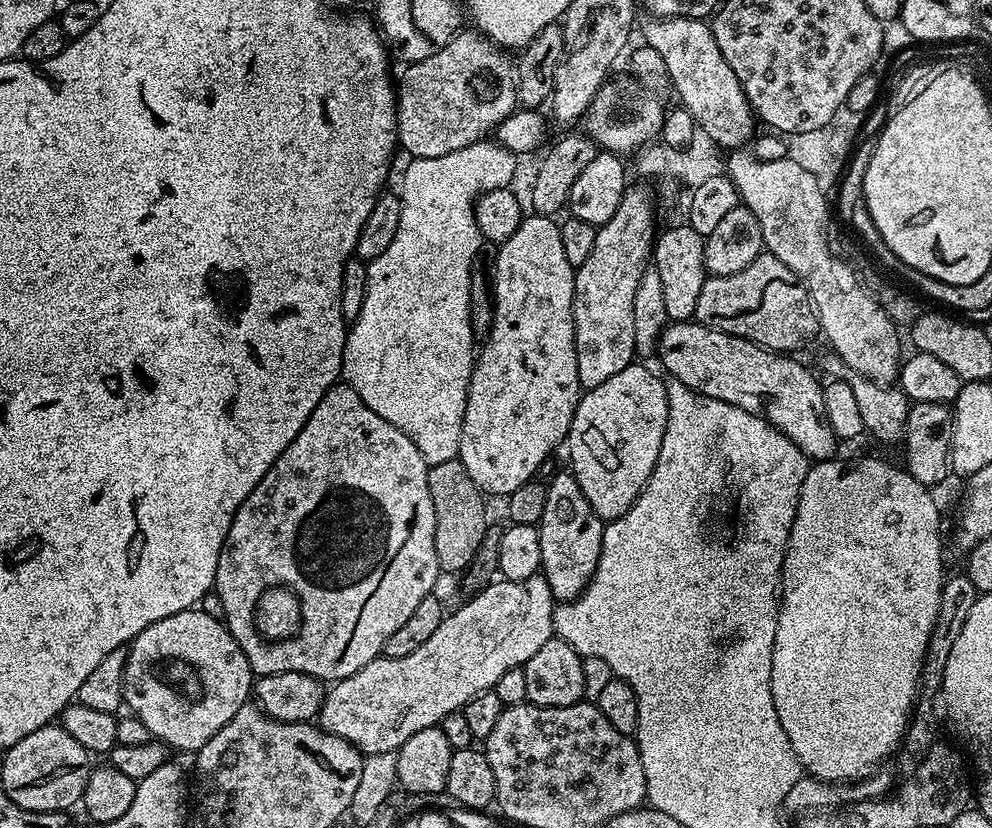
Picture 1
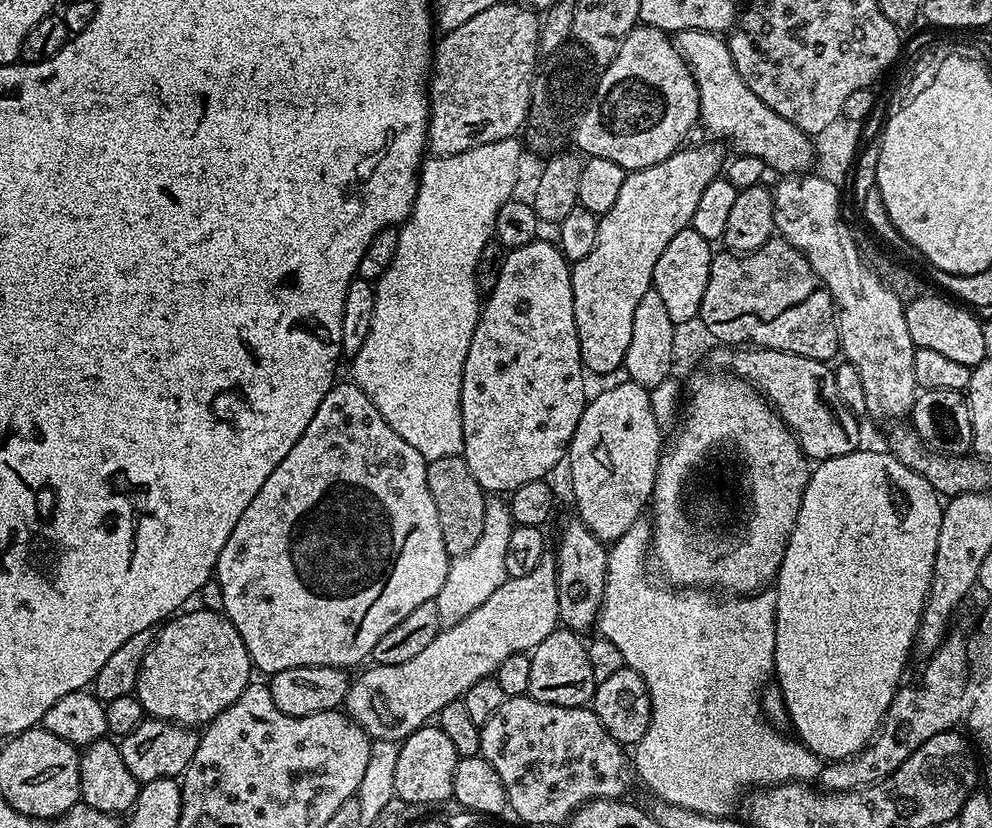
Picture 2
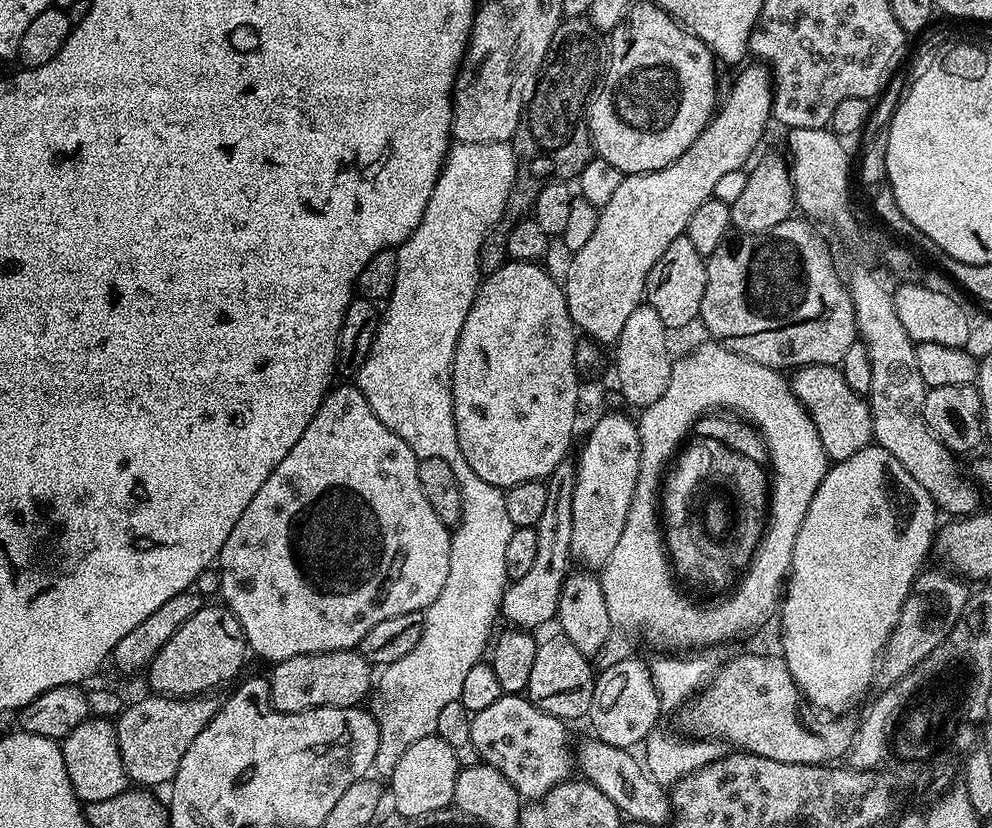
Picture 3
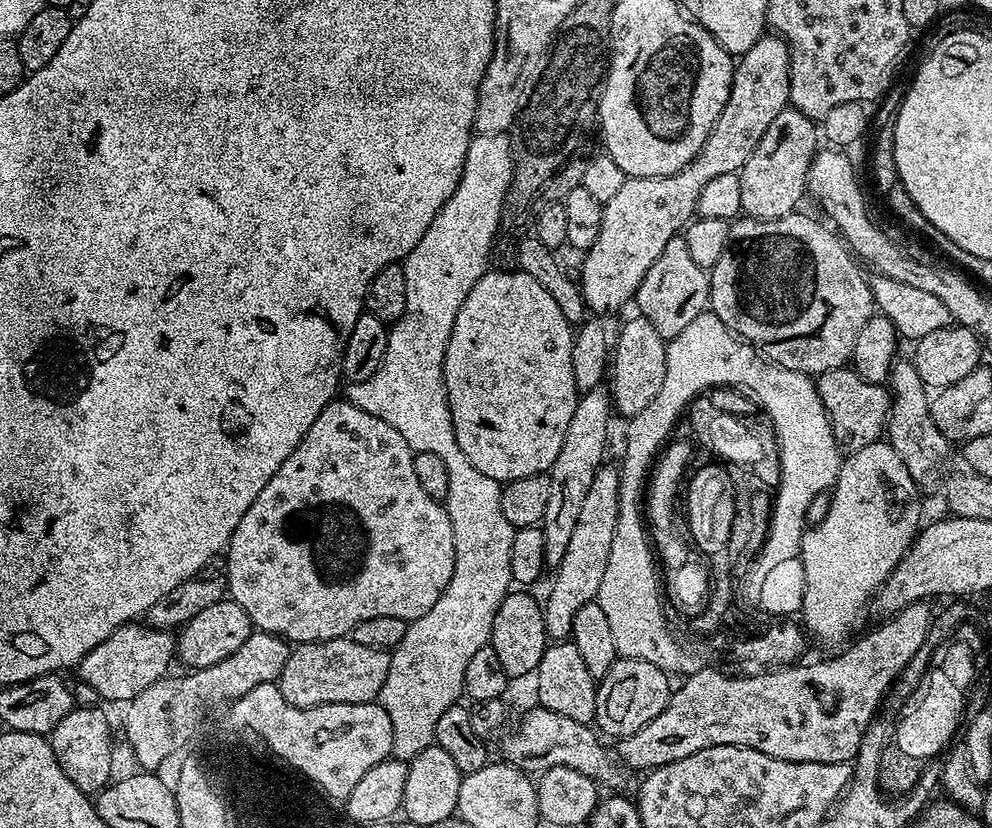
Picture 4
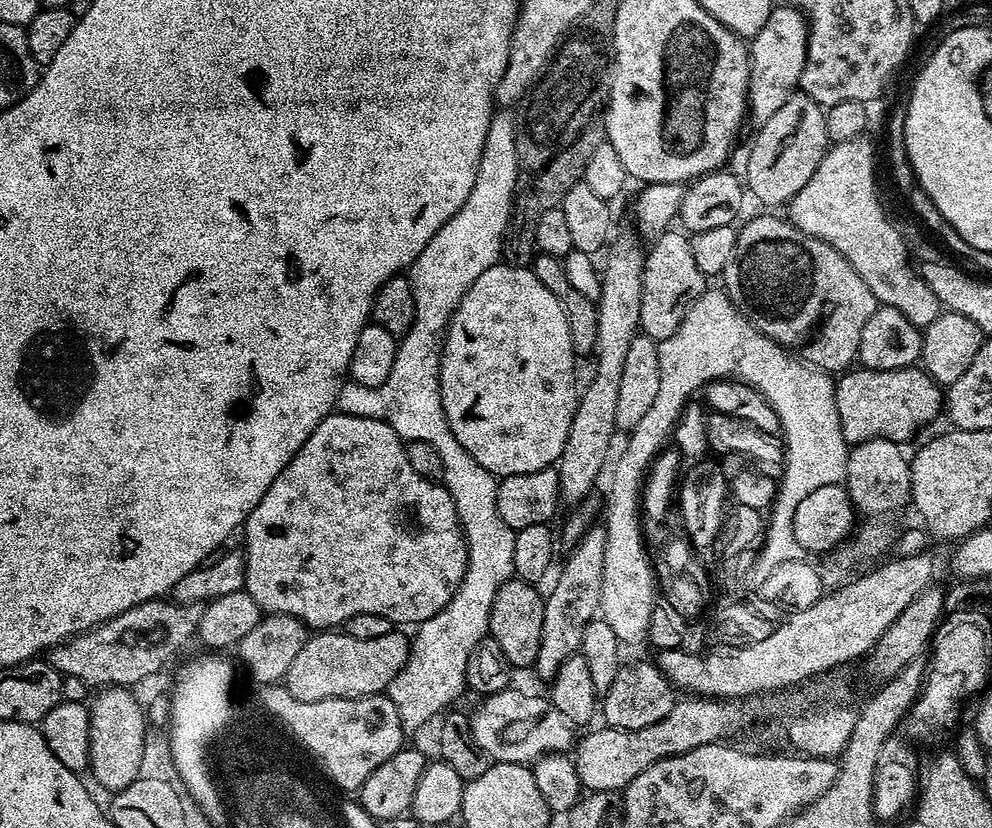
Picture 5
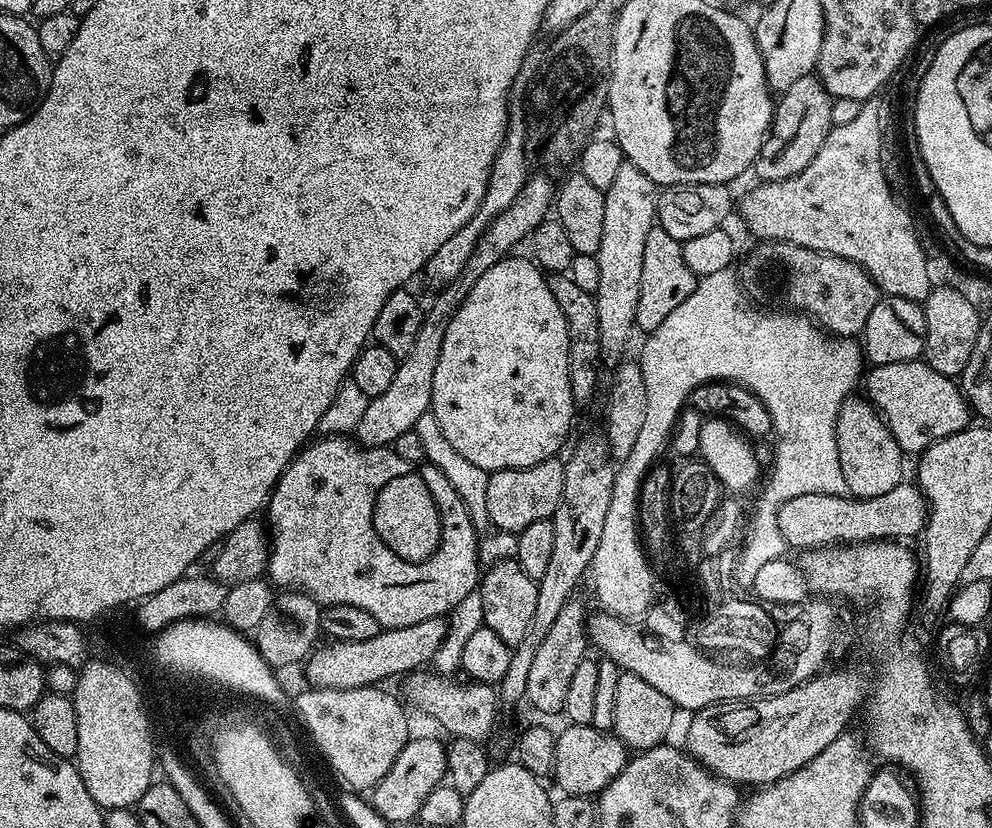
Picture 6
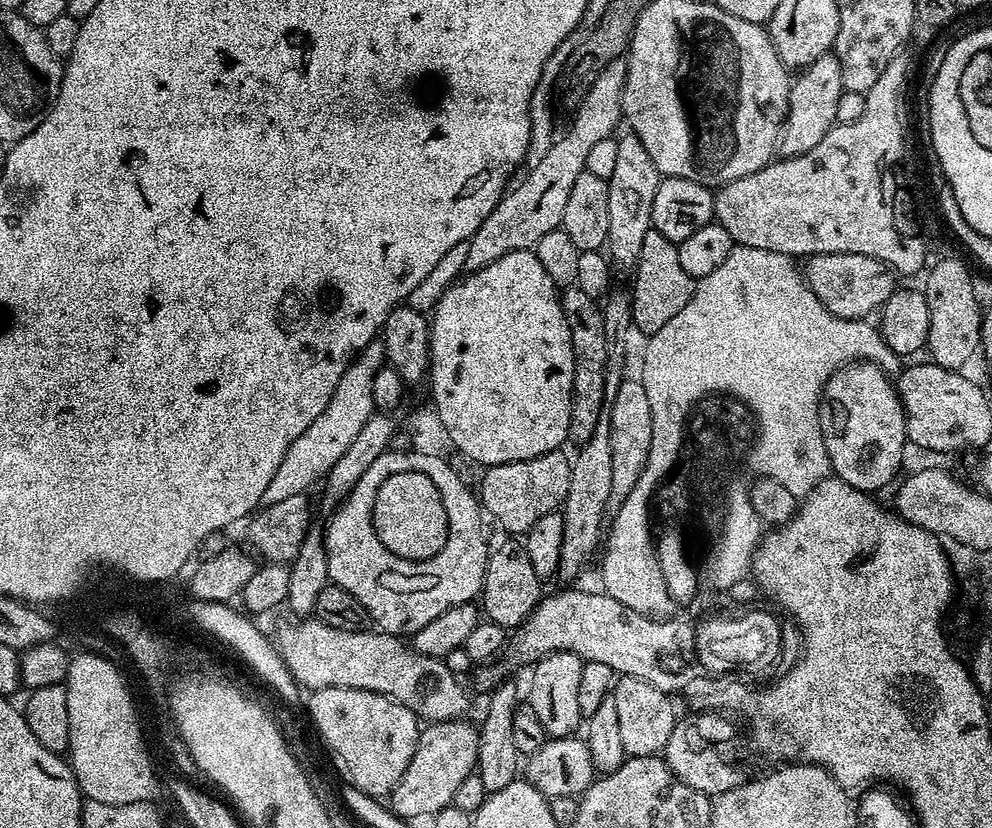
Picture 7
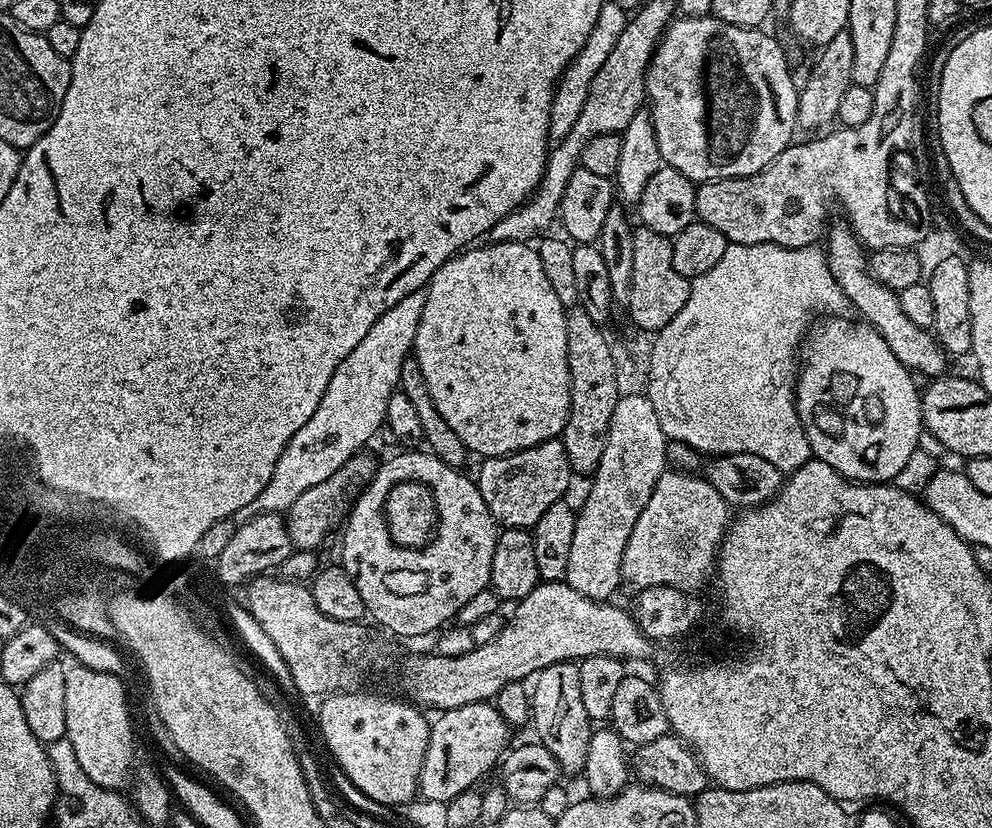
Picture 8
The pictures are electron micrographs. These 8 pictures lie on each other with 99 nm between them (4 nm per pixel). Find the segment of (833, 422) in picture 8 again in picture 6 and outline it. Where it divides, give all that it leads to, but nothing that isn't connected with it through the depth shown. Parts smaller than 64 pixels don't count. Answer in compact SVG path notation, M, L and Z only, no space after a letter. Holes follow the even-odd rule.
M849 398L838 410L836 419L836 441L842 462L842 478L846 478L848 492L853 497L872 497L884 494L905 479L905 453L901 452L898 442L874 405L867 399Z

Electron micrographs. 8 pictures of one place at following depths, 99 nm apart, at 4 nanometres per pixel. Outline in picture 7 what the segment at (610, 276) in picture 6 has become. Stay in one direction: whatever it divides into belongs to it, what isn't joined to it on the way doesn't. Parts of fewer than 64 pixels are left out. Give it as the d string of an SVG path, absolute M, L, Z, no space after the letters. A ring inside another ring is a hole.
M625 134L616 140L616 145L618 155L614 174L610 174L607 181L610 194L610 230L606 252L613 265L621 264L622 267L631 269L642 250L642 238L653 231L654 194L658 194L662 177L654 162L650 162L650 154L646 154L646 146L642 146L638 137Z

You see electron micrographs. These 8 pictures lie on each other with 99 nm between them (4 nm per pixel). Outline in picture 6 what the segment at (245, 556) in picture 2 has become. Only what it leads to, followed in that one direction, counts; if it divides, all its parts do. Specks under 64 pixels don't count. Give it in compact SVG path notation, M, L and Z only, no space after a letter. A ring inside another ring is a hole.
M328 434L320 439L324 440L313 439L297 453L295 460L280 475L280 481L266 505L266 528L270 533L267 579L277 589L302 591L321 606L359 606L378 618L381 629L405 628L414 626L414 622L426 622L426 618L447 617L458 602L462 602L462 598L477 591L482 579L478 529L454 486L450 486L450 482L446 482L446 478L432 464L424 462L419 465L430 478L430 486L434 488L440 506L450 514L452 526L456 526L456 530L452 530L458 540L454 544L454 560L370 560L372 504L368 490L374 490L376 486L376 490L382 490L384 476L396 476L398 472L408 470L411 463L406 458L398 458L391 447L363 448L340 434Z

